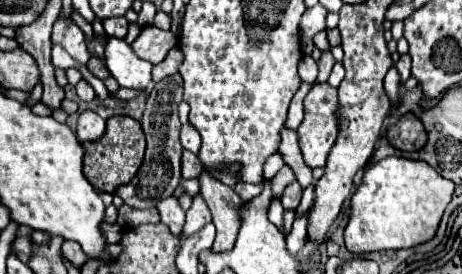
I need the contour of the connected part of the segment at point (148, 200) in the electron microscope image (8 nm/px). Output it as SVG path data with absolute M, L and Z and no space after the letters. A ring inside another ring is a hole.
M171 74L171 76L163 78L159 84L153 86L153 90L147 98L145 114L141 118L141 126L143 126L143 132L147 136L147 150L145 150L143 166L139 168L139 172L133 176L133 180L129 184L119 186L115 190L115 194L121 196L123 202L131 208L155 208L157 202L171 196L173 190L179 186L183 146L179 142L181 122L177 118L177 104L181 100L183 100L183 78L181 78L181 74Z

